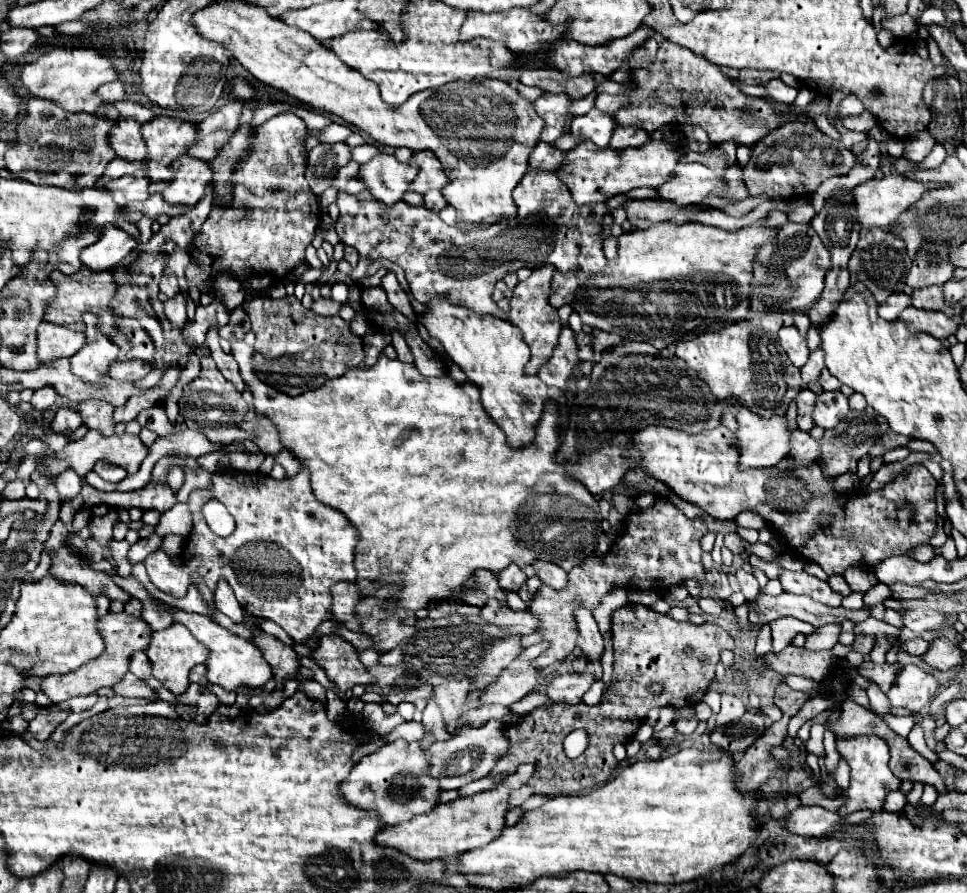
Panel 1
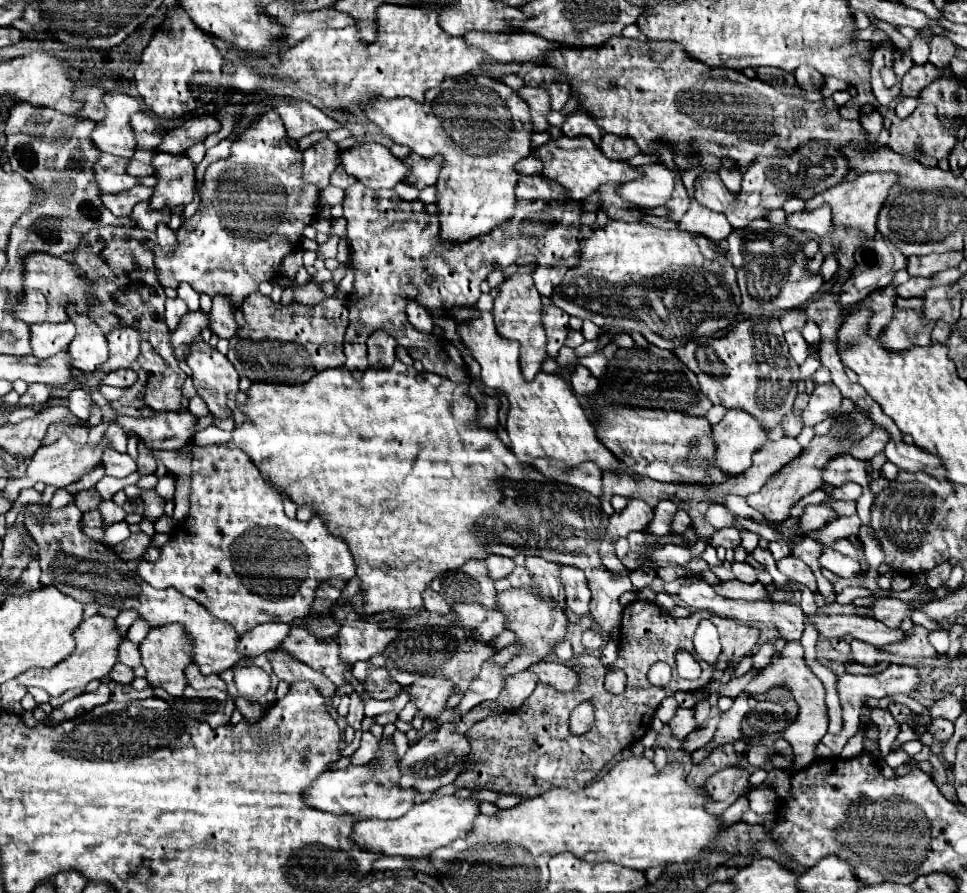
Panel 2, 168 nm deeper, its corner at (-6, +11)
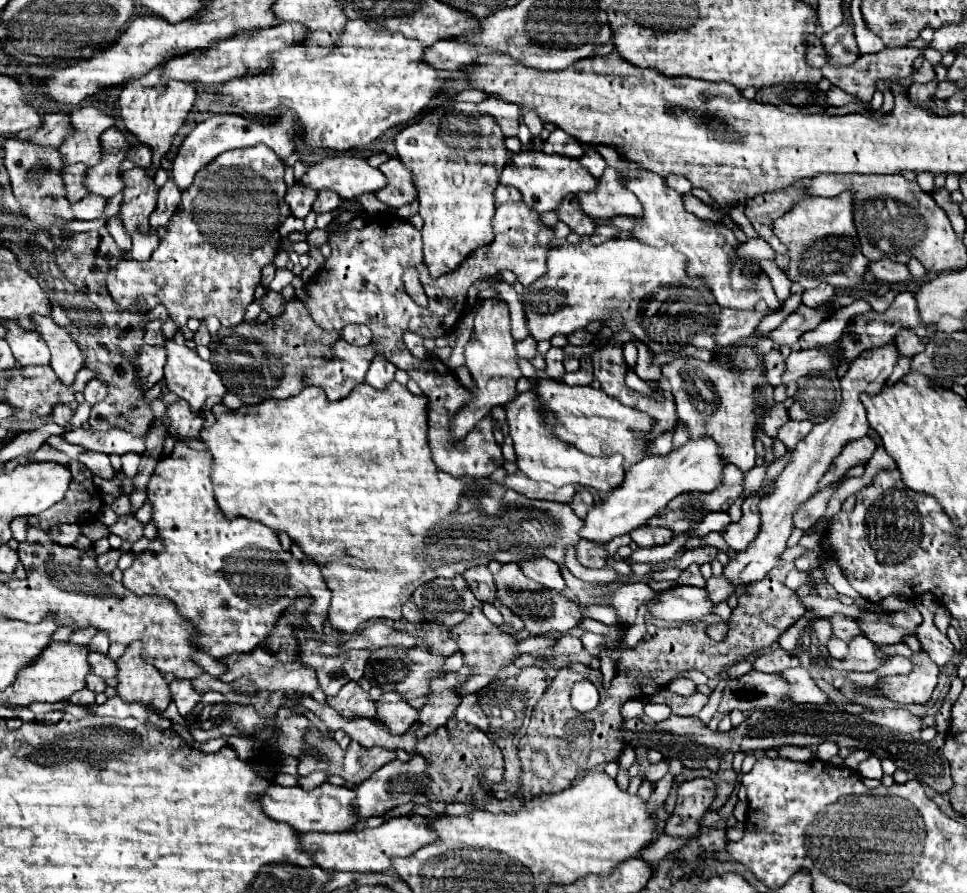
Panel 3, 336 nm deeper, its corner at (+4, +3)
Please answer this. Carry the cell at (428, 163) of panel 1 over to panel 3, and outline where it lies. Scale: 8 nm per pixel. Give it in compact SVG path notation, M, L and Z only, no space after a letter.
M389 158L379 170L387 176L387 186L375 192L375 196L391 208L401 208L417 198L417 188L411 172L401 164L399 158Z

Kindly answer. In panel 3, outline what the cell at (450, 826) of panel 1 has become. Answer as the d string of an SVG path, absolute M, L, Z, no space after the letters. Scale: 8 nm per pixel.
M395 816L377 828L349 830L349 832L309 832L301 834L301 844L313 854L313 862L325 870L349 870L349 872L389 872L391 860L397 856L411 856L419 848L433 844L437 832L423 816Z

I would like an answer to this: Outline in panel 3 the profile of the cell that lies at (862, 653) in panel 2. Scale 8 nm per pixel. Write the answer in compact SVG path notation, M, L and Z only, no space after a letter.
M831 638L829 644L827 644L827 650L833 658L845 658L847 652L849 652L849 644L843 642L843 640L837 640L837 638Z

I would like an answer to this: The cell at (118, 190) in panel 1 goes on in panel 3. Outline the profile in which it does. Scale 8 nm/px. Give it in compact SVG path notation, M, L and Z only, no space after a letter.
M85 164L65 166L63 180L65 180L65 186L67 186L69 202L79 202L81 198L85 198L89 194L87 188L85 188L85 176L87 176L87 166Z

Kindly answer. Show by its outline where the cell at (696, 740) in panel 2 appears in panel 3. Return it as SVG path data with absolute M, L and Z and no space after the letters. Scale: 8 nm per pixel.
M663 758L661 762L651 764L651 766L649 766L649 770L645 772L645 776L643 776L643 778L647 778L649 782L657 782L657 780L661 780L667 772L669 772L669 758Z

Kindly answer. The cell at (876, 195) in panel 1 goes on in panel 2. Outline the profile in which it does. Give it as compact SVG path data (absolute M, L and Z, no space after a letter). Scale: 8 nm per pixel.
M873 172L873 174L863 174L863 176L857 176L853 182L847 182L843 180L841 184L837 184L835 188L829 188L827 192L823 194L817 194L815 198L807 200L805 204L805 210L811 212L823 204L829 204L831 206L831 214L833 214L833 226L835 230L831 234L825 234L819 242L819 248L821 248L821 254L823 256L829 256L829 254L835 254L837 256L837 262L839 262L839 268L845 268L845 270L853 270L855 268L855 258L853 254L849 252L839 252L839 242L841 242L841 236L847 236L847 234L861 234L863 238L867 236L875 236L875 224L877 224L877 214L879 214L879 208L883 206L887 194L889 194L889 188L897 182L897 176L893 172Z

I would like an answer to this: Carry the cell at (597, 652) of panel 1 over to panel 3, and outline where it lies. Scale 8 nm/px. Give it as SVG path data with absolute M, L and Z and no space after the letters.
M535 558L535 560L527 560L527 562L519 562L525 576L531 580L537 580L539 584L545 584L545 588L551 590L559 590L563 592L567 588L561 570L555 562L547 560L547 558Z

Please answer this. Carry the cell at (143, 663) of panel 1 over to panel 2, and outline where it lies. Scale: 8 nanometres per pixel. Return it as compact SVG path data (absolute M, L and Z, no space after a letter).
M121 640L119 644L119 662L129 666L129 668L135 668L141 664L139 660L139 646L129 642L129 640Z

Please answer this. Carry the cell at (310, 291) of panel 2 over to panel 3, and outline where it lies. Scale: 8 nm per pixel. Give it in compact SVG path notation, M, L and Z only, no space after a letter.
M267 292L263 298L261 298L261 308L263 310L267 310L271 316L279 316L279 314L283 314L283 310L285 310L285 300L283 300L283 296L279 294L279 292Z

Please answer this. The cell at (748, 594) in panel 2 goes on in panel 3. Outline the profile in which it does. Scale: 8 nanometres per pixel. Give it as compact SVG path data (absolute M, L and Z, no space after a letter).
M675 586L661 594L657 604L649 604L653 616L663 620L697 622L713 614L715 604L711 602L705 588L697 586Z

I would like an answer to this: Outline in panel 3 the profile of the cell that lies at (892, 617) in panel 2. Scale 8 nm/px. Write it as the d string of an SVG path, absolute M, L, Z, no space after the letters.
M833 614L831 624L833 624L833 636L837 636L845 642L851 642L855 636L865 636L859 620L855 620L855 618L849 618L843 614Z

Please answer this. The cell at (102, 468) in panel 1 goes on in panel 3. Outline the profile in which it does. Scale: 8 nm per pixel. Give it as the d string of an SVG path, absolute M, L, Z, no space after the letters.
M83 452L79 456L79 462L85 464L93 476L99 476L99 478L113 478L115 476L115 470L109 462L109 456L107 454L101 454L101 452Z

